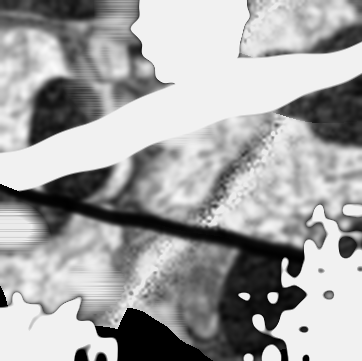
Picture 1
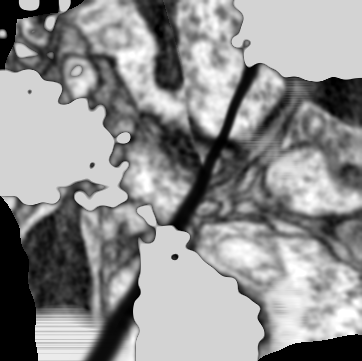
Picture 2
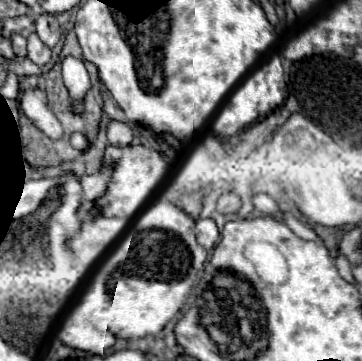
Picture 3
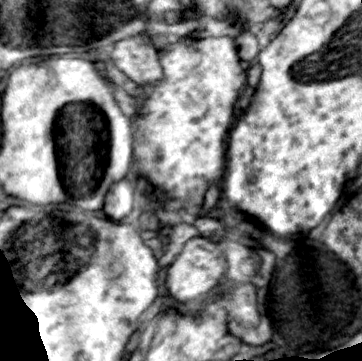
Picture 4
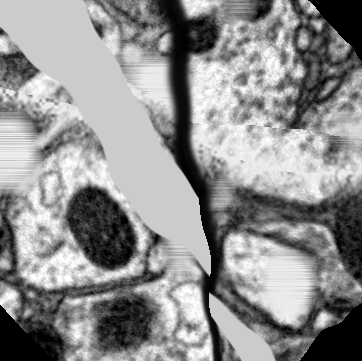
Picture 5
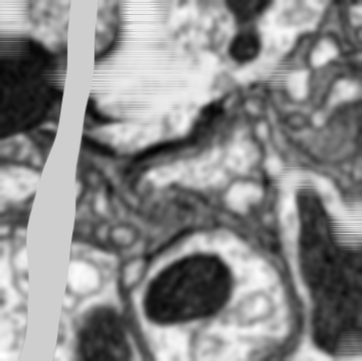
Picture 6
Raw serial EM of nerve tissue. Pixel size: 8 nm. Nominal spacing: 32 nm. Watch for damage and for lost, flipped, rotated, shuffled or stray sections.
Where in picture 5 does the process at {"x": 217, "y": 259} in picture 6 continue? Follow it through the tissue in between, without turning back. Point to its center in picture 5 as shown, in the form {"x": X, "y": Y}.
{"x": 79, "y": 222}

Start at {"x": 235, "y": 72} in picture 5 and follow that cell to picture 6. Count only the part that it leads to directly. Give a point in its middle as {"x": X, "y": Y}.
{"x": 189, "y": 59}

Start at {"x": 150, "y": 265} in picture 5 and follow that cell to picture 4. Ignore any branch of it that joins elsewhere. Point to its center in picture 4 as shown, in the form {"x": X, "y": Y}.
{"x": 119, "y": 201}

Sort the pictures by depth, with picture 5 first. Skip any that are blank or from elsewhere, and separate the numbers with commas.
5, 6, 2, 3, 1, 4

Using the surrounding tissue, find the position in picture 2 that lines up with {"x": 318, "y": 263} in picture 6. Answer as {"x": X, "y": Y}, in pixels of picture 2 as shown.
{"x": 71, "y": 266}

